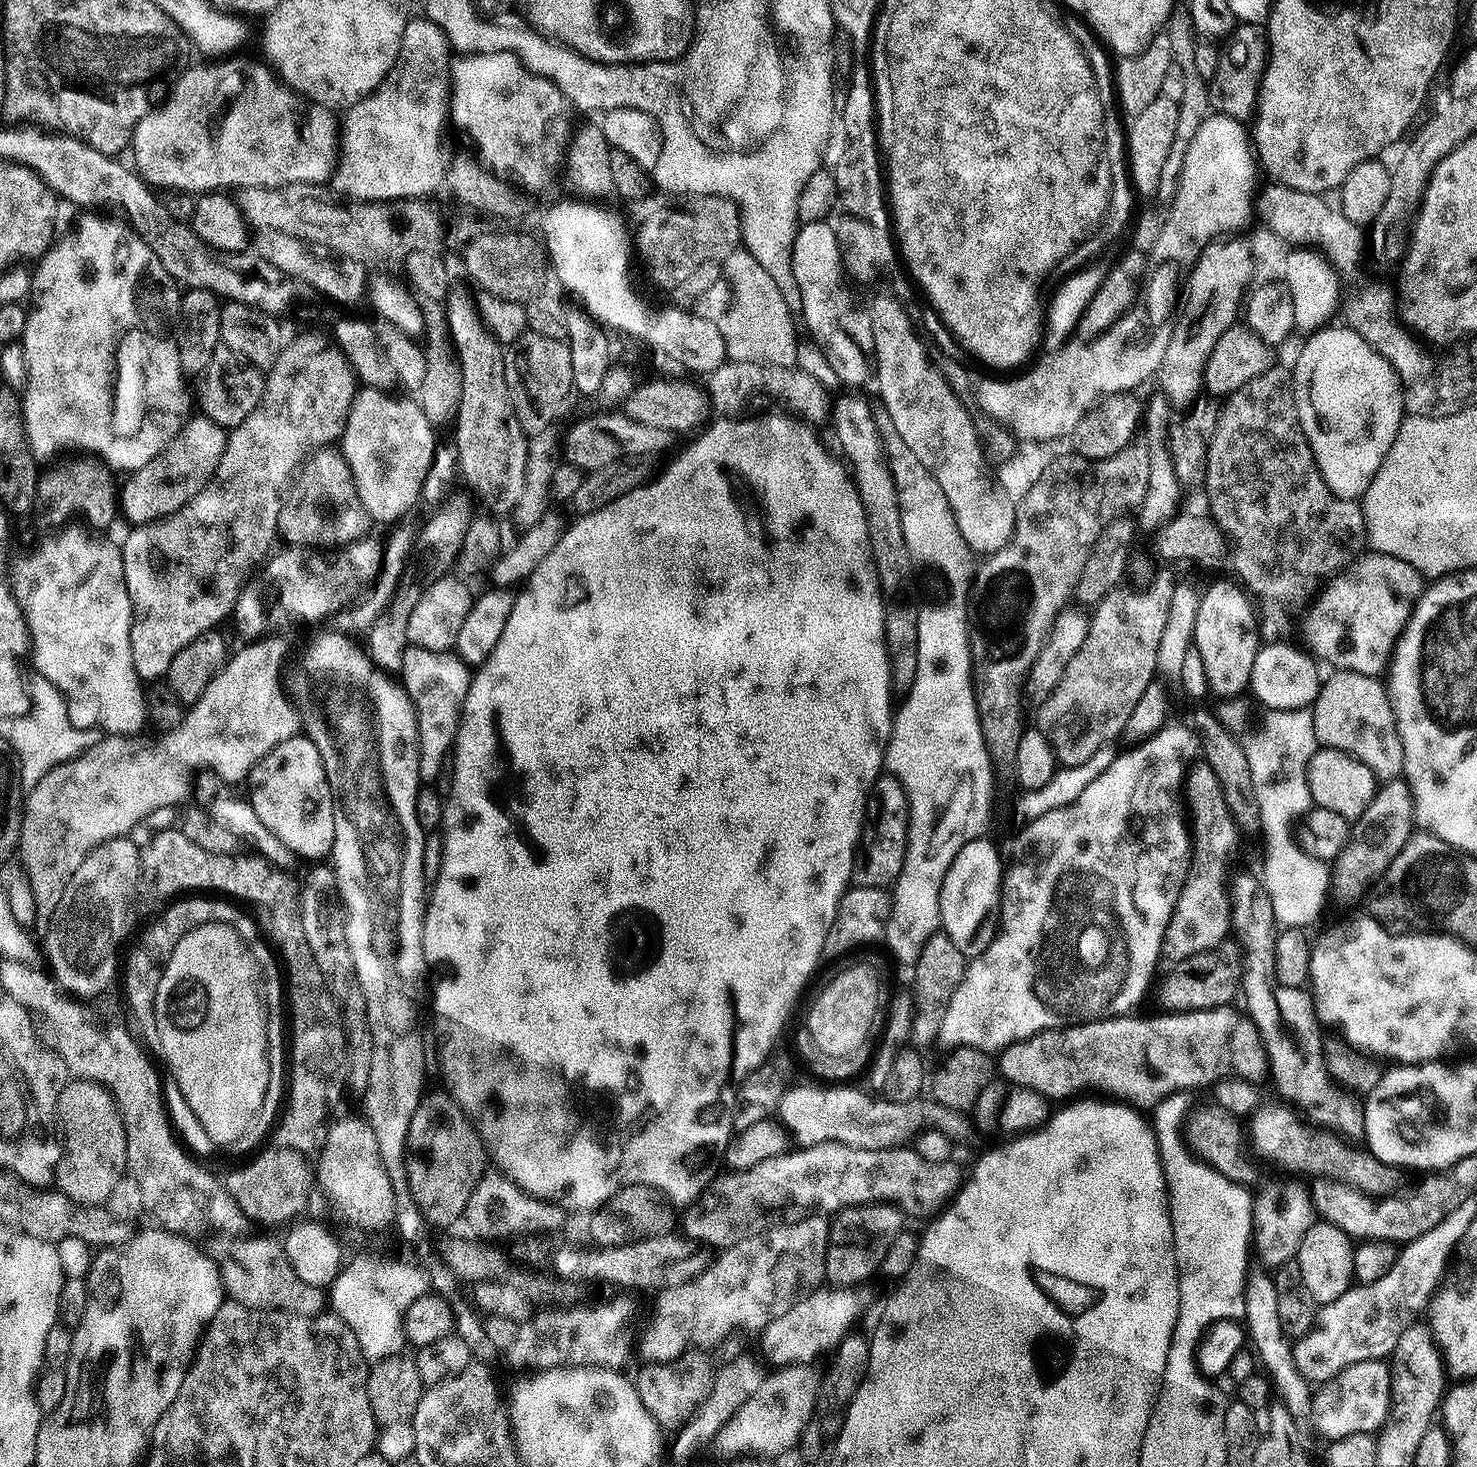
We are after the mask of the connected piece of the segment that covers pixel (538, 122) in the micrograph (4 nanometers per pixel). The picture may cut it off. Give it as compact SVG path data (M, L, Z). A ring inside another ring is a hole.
M474 52L471 54L460 54L452 61L452 82L450 85L450 120L454 125L457 124L466 135L472 139L472 144L476 147L475 155L478 157L479 163L483 167L491 170L495 175L501 178L507 178L509 181L521 184L519 187L525 193L540 192L552 179L557 179L558 173L561 171L562 165L566 159L568 150L568 142L572 139L574 131L574 123L572 124L572 115L574 109L569 104L568 99L562 94L562 90L558 90L558 86L552 80L546 79L544 76L539 76L536 72L531 72L524 67L523 60L512 52Z

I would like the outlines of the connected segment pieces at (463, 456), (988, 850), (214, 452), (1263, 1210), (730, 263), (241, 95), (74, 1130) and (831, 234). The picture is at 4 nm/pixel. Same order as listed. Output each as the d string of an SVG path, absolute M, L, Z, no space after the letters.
M453 291L447 297L448 334L458 357L461 376L460 403L456 408L456 462L461 475L466 475L467 487L476 494L481 504L495 517L511 515L520 495L525 478L529 439L522 430L514 410L510 406L508 387L504 381L504 358L501 345L484 326L477 305L464 292Z
M981 838L979 840L971 840L966 842L966 846L962 846L962 850L958 850L958 854L950 862L950 870L946 870L946 878L942 878L942 890L940 891L940 928L942 929L943 935L950 938L950 942L954 942L954 946L958 946L958 950L962 950L962 954L965 958L975 958L980 955L981 952L986 951L988 943L992 941L994 935L993 925L984 924L988 919L997 915L1000 906L1000 888L1004 885L1004 874L1006 871L1005 861L1000 861L1000 856L996 853L994 845L988 841L988 838Z
M196 414L185 420L180 433L153 460L131 473L125 484L119 485L118 508L129 520L129 525L150 524L174 514L191 502L210 482L214 470L218 470L227 441L225 429L218 427L207 416Z
M1297 1179L1292 1181L1280 1180L1277 1184L1268 1184L1260 1193L1255 1193L1252 1202L1252 1243L1254 1245L1254 1256L1256 1256L1261 1265L1268 1270L1276 1270L1281 1264L1291 1261L1296 1255L1298 1246L1302 1242L1302 1238L1306 1234L1306 1230L1310 1230L1310 1226L1316 1220L1316 1207L1312 1204L1312 1194L1307 1187L1303 1188L1298 1184Z
M736 248L722 262L723 279L727 280L734 293L732 309L720 324L728 351L727 359L737 364L791 369L796 363L798 345L794 314L786 306L779 279L775 279L746 248Z
M224 58L219 62L204 62L208 64L200 64L189 67L187 70L180 73L178 79L171 85L170 91L167 93L168 101L164 105L157 107L155 110L148 113L147 116L142 117L138 122L138 126L132 132L132 142L130 145L130 153L132 152L131 163L134 165L135 171L138 173L141 180L145 184L151 186L153 189L161 190L160 188L172 188L168 190L175 190L180 194L207 194L213 190L239 190L242 188L281 188L287 184L319 184L321 186L327 185L332 179L332 172L336 168L336 161L338 159L338 149L340 147L340 129L338 127L338 120L334 117L333 109L324 108L321 104L313 104L297 95L295 95L291 88L276 75L275 71L267 63L261 62L259 64L256 60L236 60L237 58Z
M69 1079L60 1095L58 1124L62 1129L62 1151L54 1173L55 1187L79 1204L107 1205L114 1185L128 1166L126 1130L111 1092L92 1080Z
M827 219L801 223L790 251L790 270L800 291L799 315L804 316L807 335L824 352L824 358L834 368L839 383L844 386L849 384L852 390L859 389L856 388L859 384L867 380L869 383L874 376L876 351L872 317L856 305L856 296L848 289L849 281L846 279L844 260L840 257L835 227Z

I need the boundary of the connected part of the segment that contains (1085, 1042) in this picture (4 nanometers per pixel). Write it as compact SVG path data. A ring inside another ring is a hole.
M1225 1006L1223 1008L1207 1008L1201 1012L1175 1012L1171 1011L1168 1016L1156 1016L1153 1020L1138 1020L1133 1015L1113 1016L1110 1020L1091 1020L1085 1024L1070 1024L1066 1028L1051 1028L1045 1032L1034 1034L1025 1040L1019 1040L1016 1044L1010 1045L1008 1048L998 1054L998 1072L1000 1072L1005 1081L1009 1085L1018 1088L1033 1088L1038 1094L1048 1097L1052 1102L1064 1102L1069 1098L1076 1098L1079 1092L1088 1092L1093 1088L1093 1093L1103 1094L1105 1097L1111 1098L1116 1102L1123 1102L1132 1105L1137 1110L1151 1110L1164 1099L1165 1096L1173 1096L1175 1092L1183 1092L1185 1090L1193 1090L1192 1088L1204 1088L1217 1084L1223 1076L1237 1076L1243 1080L1251 1080L1260 1082L1260 1079L1269 1075L1268 1071L1268 1055L1264 1049L1262 1038L1258 1034L1258 1030L1254 1026L1254 1022L1239 1007Z

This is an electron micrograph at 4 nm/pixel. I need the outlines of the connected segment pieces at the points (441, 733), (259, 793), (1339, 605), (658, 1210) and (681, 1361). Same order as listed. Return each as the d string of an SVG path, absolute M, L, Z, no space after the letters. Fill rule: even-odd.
M411 646L402 654L402 666L398 673L399 683L410 698L416 711L418 726L418 774L421 781L439 781L440 771L453 751L456 731L460 725L460 712L470 683L470 668L455 651L435 652Z
M306 734L292 736L286 742L274 746L266 758L262 758L252 768L252 773L248 776L246 787L252 791L250 803L254 814L262 818L262 826L278 838L280 844L288 847L293 857L305 856L312 862L320 862L323 858L331 857L334 846L334 810L332 805L332 791L330 782L326 778L326 770L322 766L322 758L318 754L318 746Z
M1365 551L1319 589L1311 605L1312 613L1304 620L1304 640L1309 644L1307 647L1311 655L1321 661L1324 659L1326 663L1333 664L1333 669L1342 672L1383 677L1388 665L1392 663L1392 651L1396 648L1398 638L1425 587L1425 577L1418 570L1414 570L1414 566L1402 562L1397 556Z
M631 1184L619 1188L604 1204L593 1208L588 1220L588 1236L593 1245L602 1248L617 1248L623 1244L642 1242L646 1238L665 1235L672 1224L673 1205L667 1196L650 1186Z
M689 1350L683 1352L677 1360L671 1360L669 1364L645 1363L644 1369L634 1376L638 1398L642 1400L642 1406L646 1406L646 1410L650 1410L650 1414L660 1424L661 1429L679 1429L680 1425L710 1394L714 1364L711 1364L704 1356L707 1355L703 1351Z

